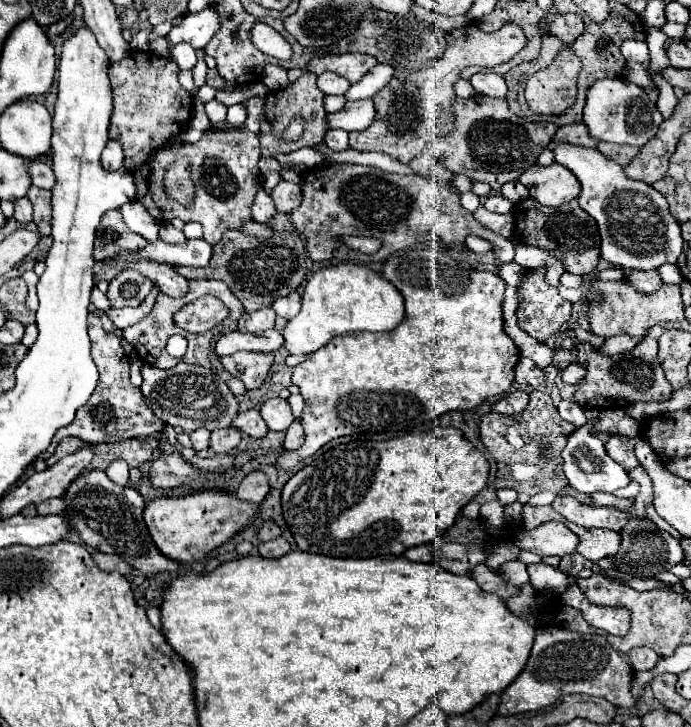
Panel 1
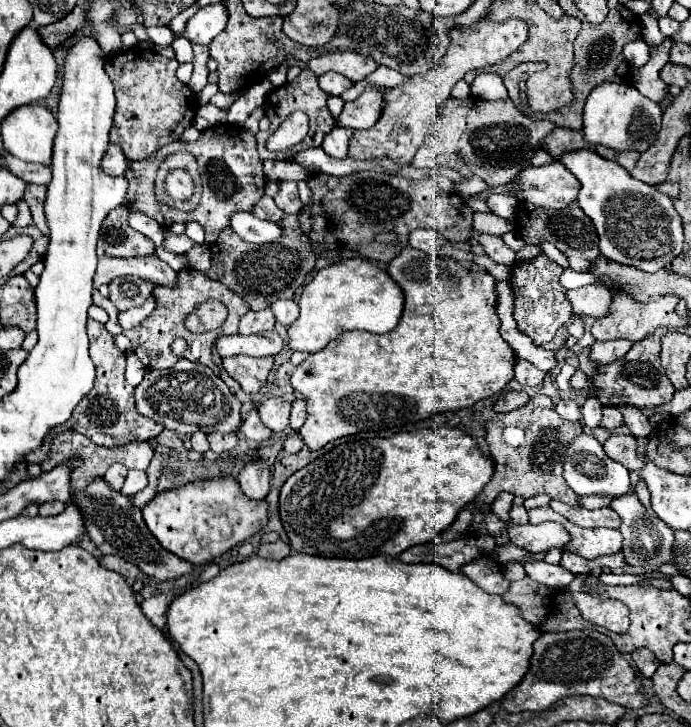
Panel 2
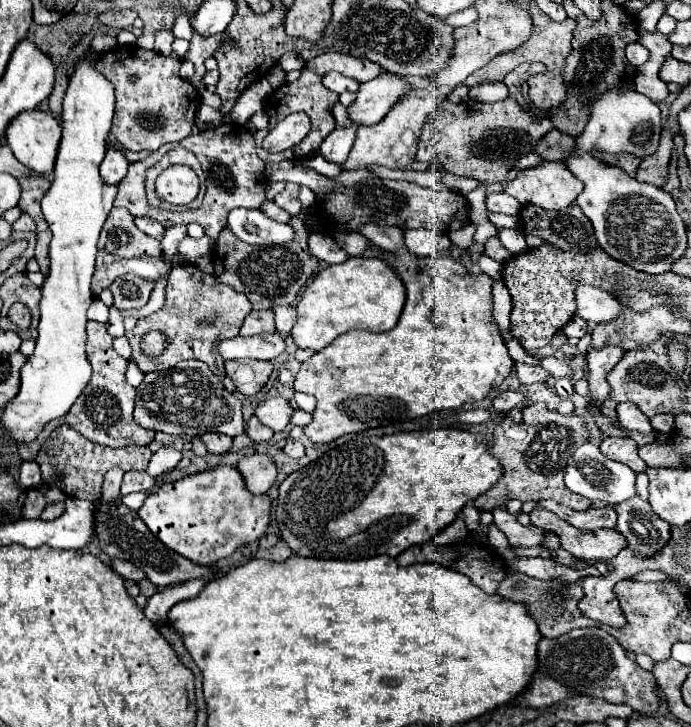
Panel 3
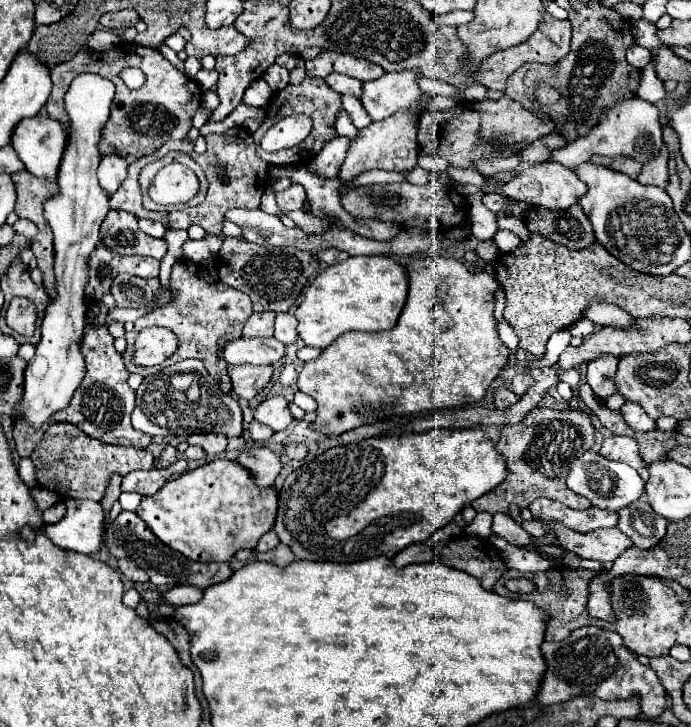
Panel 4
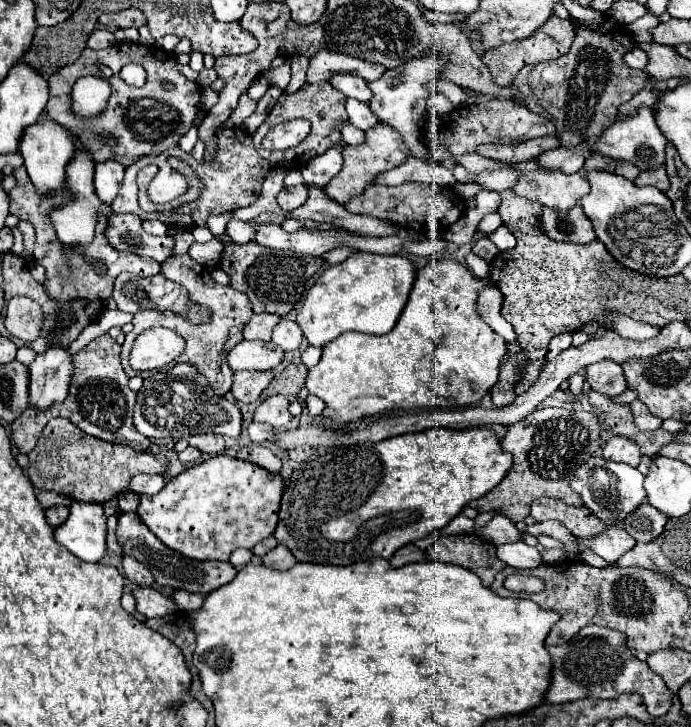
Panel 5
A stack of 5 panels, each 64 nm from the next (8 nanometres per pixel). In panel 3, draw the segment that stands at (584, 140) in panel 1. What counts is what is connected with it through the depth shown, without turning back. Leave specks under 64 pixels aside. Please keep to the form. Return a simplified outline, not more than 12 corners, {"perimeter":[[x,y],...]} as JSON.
{"perimeter":[[554,128],[532,152],[542,160],[562,160],[576,138]]}

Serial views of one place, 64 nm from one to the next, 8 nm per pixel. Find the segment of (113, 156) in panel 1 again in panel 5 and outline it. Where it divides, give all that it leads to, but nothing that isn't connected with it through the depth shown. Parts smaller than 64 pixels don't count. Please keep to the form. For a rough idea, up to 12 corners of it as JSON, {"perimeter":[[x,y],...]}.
{"perimeter":[[106,160],[94,166],[94,192],[110,206],[124,166]]}

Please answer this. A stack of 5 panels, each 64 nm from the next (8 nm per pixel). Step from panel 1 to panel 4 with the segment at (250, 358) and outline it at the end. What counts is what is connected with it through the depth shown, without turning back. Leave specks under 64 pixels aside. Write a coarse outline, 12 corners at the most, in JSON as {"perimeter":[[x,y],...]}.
{"perimeter":[[228,366],[232,390],[252,400],[272,378],[272,366]]}

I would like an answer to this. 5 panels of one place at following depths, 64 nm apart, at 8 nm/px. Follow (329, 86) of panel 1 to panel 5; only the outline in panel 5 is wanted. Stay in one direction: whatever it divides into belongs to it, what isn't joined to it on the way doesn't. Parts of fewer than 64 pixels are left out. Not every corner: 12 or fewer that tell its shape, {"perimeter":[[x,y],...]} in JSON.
{"perimeter":[[336,74],[330,84],[348,98],[370,102],[368,82],[350,74]]}

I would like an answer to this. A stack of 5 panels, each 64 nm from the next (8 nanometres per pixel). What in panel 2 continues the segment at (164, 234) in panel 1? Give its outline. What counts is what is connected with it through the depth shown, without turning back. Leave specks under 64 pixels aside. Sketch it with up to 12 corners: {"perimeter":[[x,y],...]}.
{"perimeter":[[166,230],[164,246],[174,254],[186,254],[194,244],[186,234]]}

